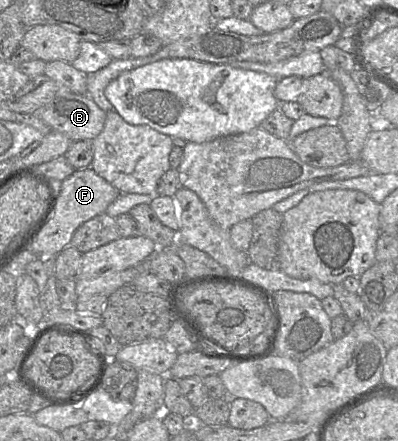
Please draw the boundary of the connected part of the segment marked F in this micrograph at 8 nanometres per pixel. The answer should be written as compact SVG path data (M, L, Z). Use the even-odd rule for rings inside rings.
M91 167L75 170L61 182L54 212L27 250L35 254L37 259L53 260L70 245L73 234L83 223L104 213L120 194L120 191L100 177Z

